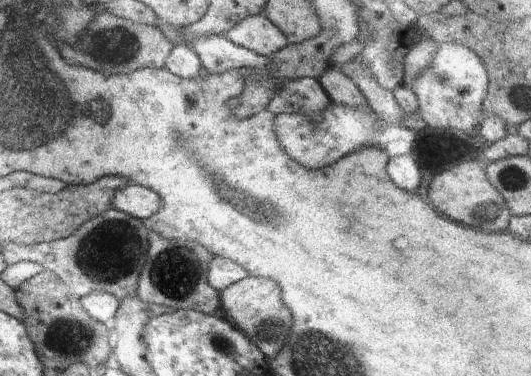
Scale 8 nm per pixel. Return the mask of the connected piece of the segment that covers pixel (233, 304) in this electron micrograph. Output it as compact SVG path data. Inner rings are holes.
M245 277L243 281L233 283L227 289L219 291L219 299L221 299L221 309L229 315L229 319L239 329L245 329L243 333L249 337L249 341L253 341L261 349L261 353L275 355L275 351L281 349L289 333L287 329L291 327L291 313L281 303L279 289L273 281L259 279L259 277ZM257 331L259 331L259 337L257 337Z

